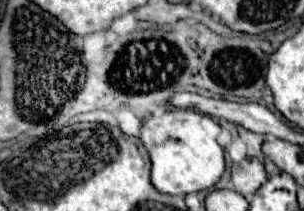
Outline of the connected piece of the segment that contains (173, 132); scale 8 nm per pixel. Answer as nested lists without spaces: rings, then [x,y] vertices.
[[[173,108],[161,116],[147,116],[139,140],[151,158],[151,182],[161,194],[191,194],[213,188],[225,172],[223,148],[217,142],[221,126],[207,114]]]

